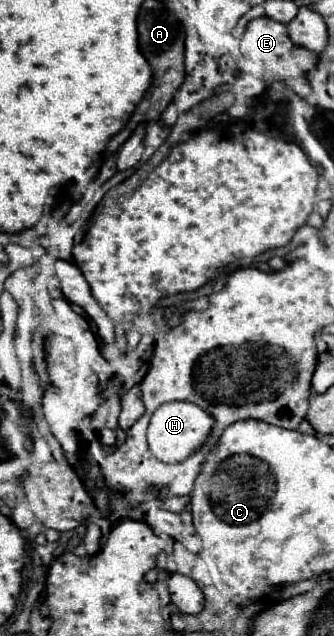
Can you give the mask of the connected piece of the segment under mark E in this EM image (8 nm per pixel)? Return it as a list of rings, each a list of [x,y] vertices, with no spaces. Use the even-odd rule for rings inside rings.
[[[261,16],[261,18],[255,18],[247,24],[245,28],[245,34],[241,38],[241,54],[255,62],[257,68],[255,68],[255,76],[261,76],[265,78],[267,82],[271,80],[279,80],[279,82],[285,82],[289,78],[297,78],[299,74],[303,72],[309,72],[315,64],[315,54],[311,50],[305,50],[305,48],[299,48],[295,46],[289,36],[287,36],[287,28],[267,16]]]

